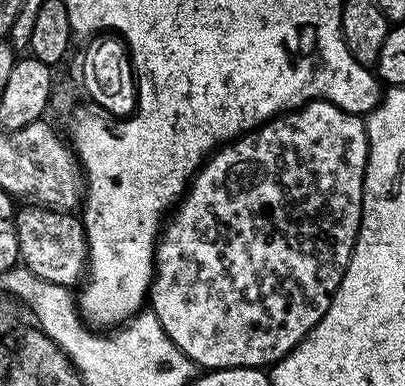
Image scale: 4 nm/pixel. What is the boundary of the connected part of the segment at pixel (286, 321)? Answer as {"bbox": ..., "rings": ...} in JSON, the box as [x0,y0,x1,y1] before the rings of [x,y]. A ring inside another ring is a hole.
{"bbox":[147,100,369,369],"rings":[[[312,100],[302,108],[275,116],[260,128],[254,128],[252,132],[222,144],[205,161],[176,205],[171,219],[164,225],[157,241],[153,282],[147,297],[151,310],[159,318],[171,342],[175,342],[175,346],[179,346],[179,350],[183,350],[183,354],[187,354],[187,358],[191,358],[198,369],[264,369],[266,366],[272,366],[283,359],[300,340],[305,339],[312,328],[323,319],[327,314],[327,306],[331,306],[335,290],[339,290],[339,282],[347,270],[357,241],[357,232],[361,228],[361,199],[368,157],[369,139],[365,133],[364,119],[344,112],[339,106],[328,104],[325,100]]]}

